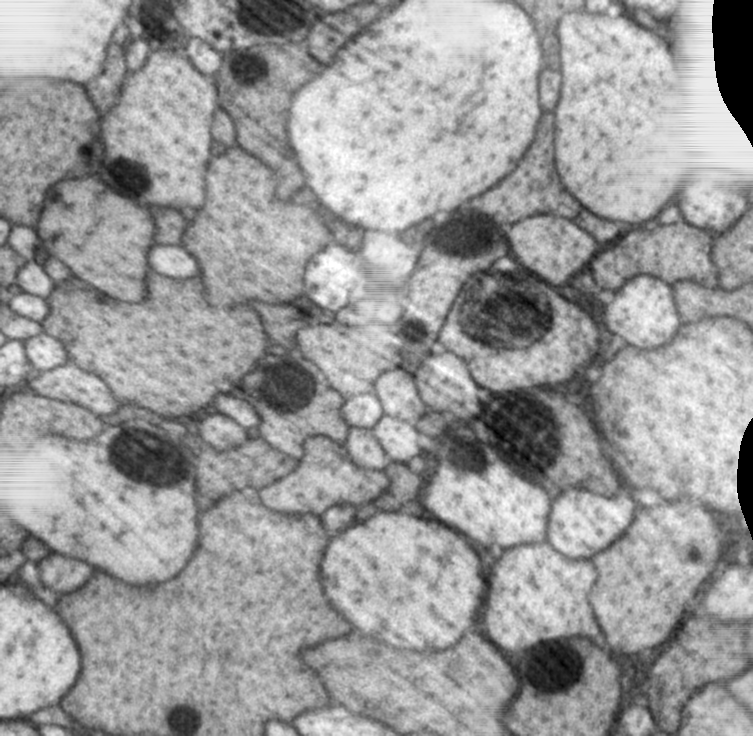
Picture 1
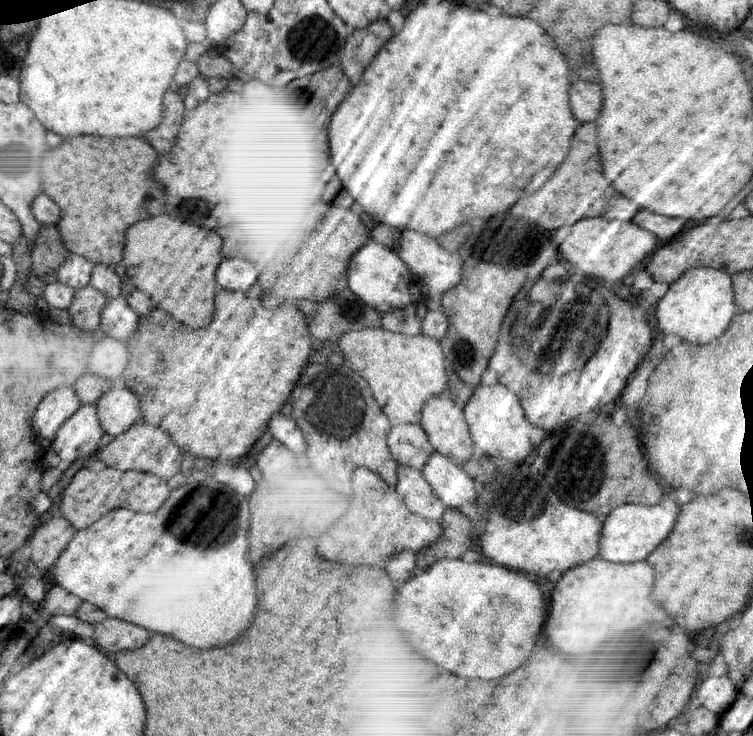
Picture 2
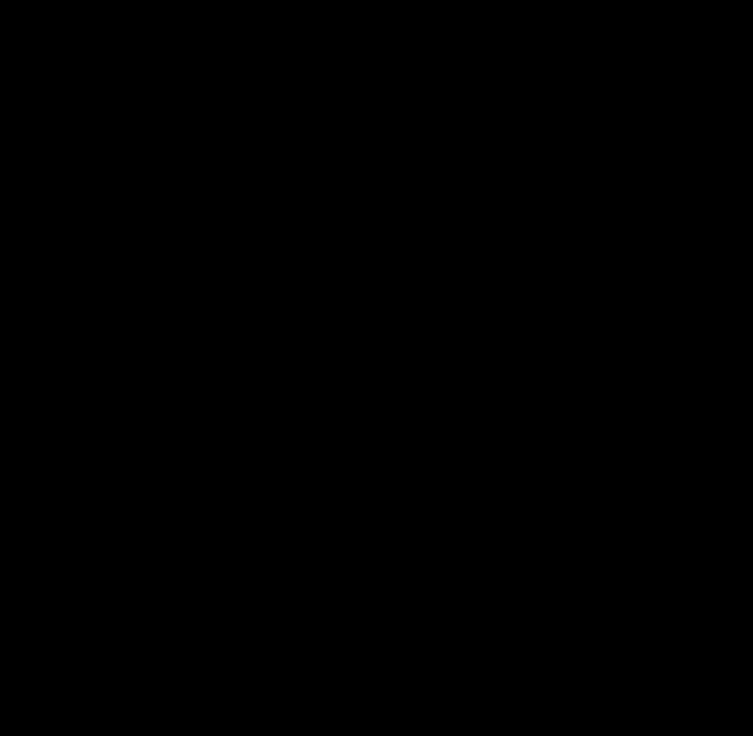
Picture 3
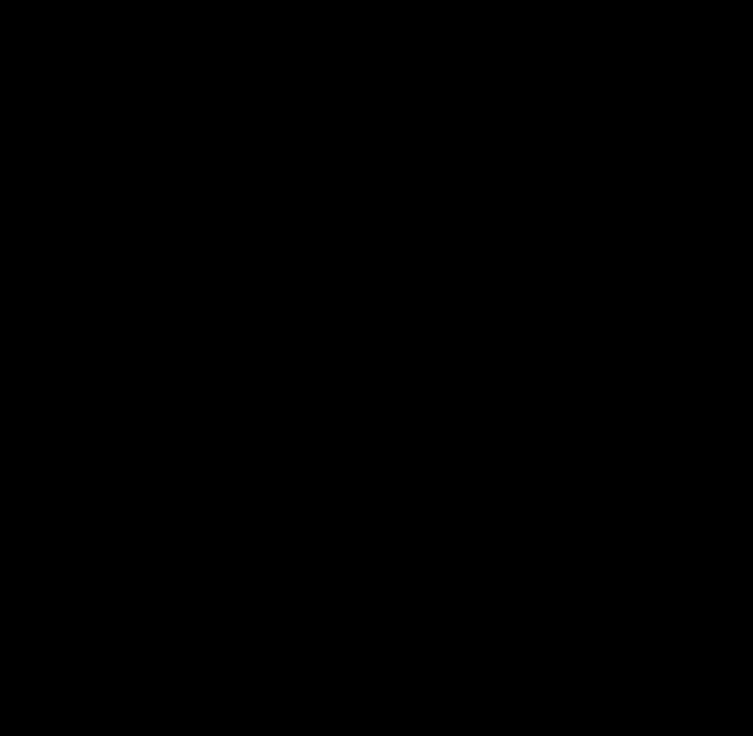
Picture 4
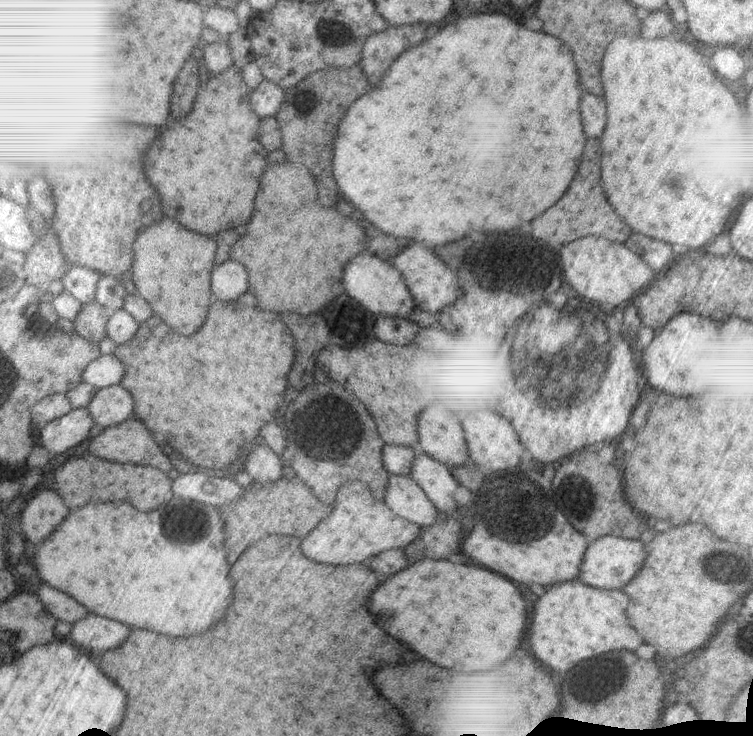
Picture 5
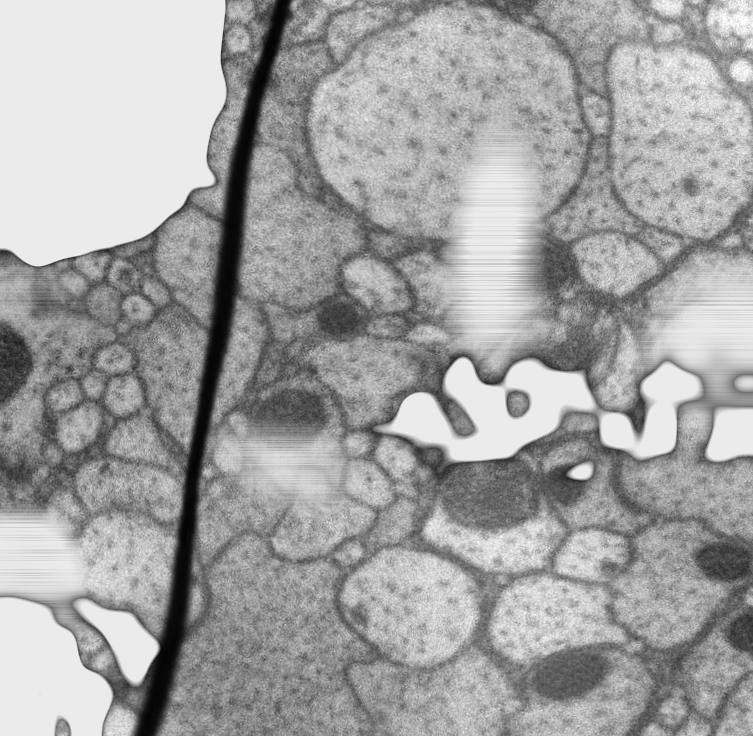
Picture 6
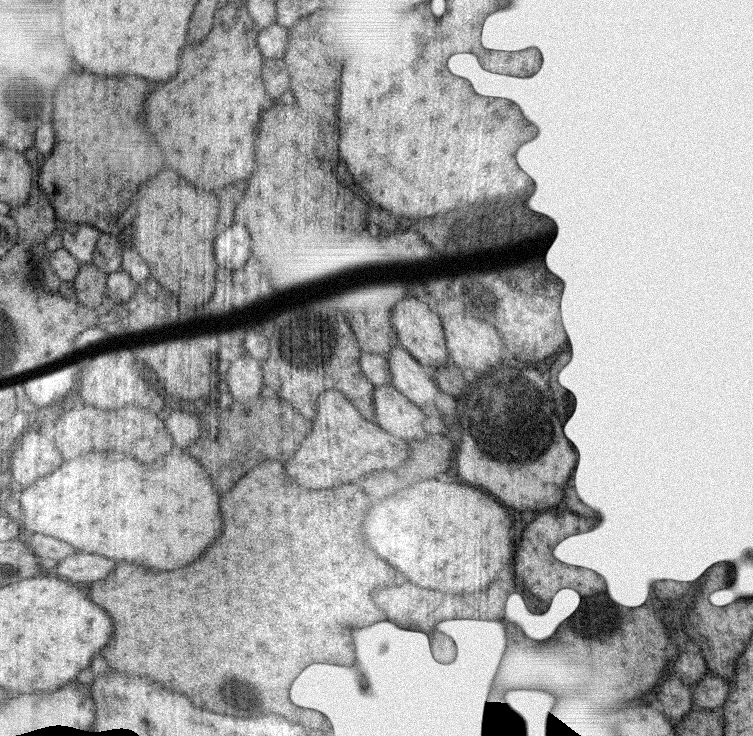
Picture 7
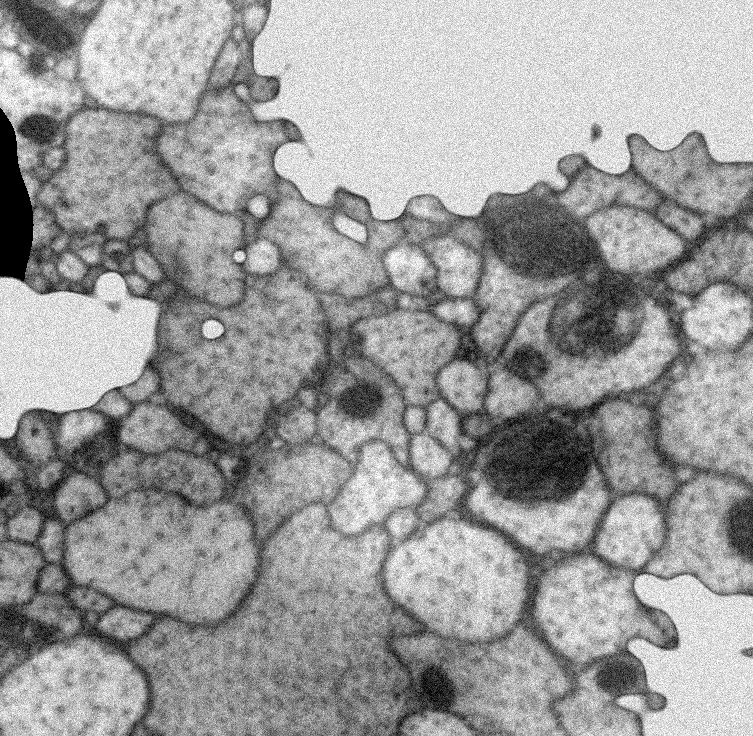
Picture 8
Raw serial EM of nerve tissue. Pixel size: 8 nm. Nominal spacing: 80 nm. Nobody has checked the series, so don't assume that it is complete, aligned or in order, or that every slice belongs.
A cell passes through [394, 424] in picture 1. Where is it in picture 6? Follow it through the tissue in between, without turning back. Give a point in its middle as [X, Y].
[397, 455]

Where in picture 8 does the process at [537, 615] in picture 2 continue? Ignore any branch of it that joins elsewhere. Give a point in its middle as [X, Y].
[464, 582]

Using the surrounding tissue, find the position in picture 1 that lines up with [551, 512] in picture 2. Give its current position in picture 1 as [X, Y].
[492, 473]

